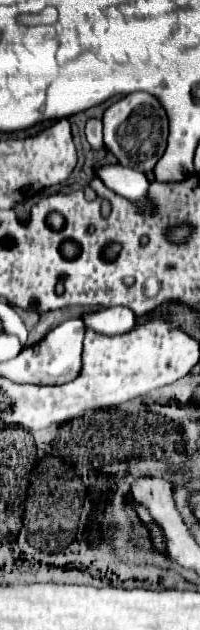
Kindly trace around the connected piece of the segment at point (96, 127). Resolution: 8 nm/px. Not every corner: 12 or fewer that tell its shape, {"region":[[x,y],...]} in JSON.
{"region":[[89,118],[85,136],[93,148],[103,148],[103,122]]}

